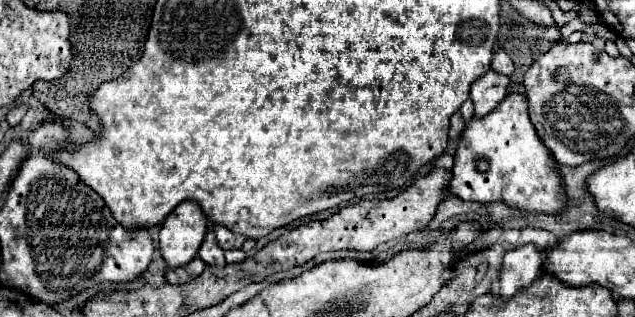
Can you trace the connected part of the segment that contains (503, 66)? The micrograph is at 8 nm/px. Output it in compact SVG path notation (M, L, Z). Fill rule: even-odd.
M499 48L493 56L493 62L491 62L491 70L495 72L501 72L501 74L507 74L511 76L513 74L513 60L507 56L507 52L503 48Z

